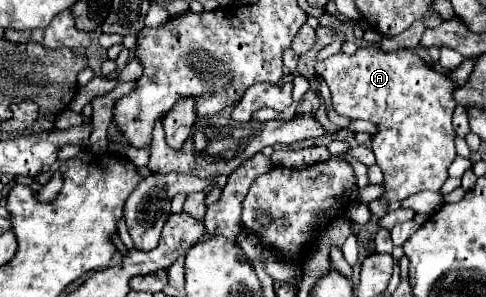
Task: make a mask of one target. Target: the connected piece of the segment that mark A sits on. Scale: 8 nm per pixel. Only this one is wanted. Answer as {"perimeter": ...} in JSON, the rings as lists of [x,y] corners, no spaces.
{"perimeter":[[[361,46],[353,56],[337,52],[327,60],[317,60],[315,70],[329,84],[333,108],[339,116],[369,120],[377,126],[377,134],[371,136],[371,142],[373,142],[371,150],[385,174],[383,194],[379,196],[381,200],[401,202],[417,192],[440,190],[443,182],[447,180],[447,168],[455,158],[455,142],[453,142],[455,130],[451,126],[451,118],[457,106],[457,102],[453,100],[453,92],[457,90],[457,84],[447,74],[437,72],[413,50],[383,52],[377,46]]]}

